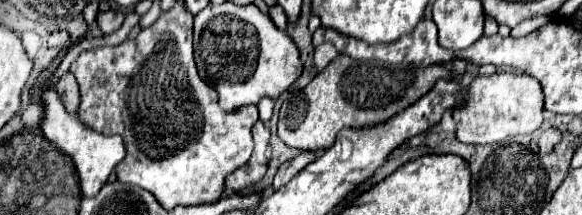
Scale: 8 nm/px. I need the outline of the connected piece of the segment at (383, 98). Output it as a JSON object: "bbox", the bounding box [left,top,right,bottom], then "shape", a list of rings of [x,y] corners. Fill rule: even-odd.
{"bbox":[279,55,453,151],"shape":[[[337,55],[317,77],[305,87],[291,93],[279,111],[279,137],[303,151],[329,149],[341,129],[365,129],[389,121],[399,111],[405,111],[425,93],[433,89],[439,79],[453,79],[453,73],[433,63],[429,67],[413,67],[409,63],[377,63],[355,61],[347,55]],[[303,95],[307,99],[307,115],[303,119]]]}

